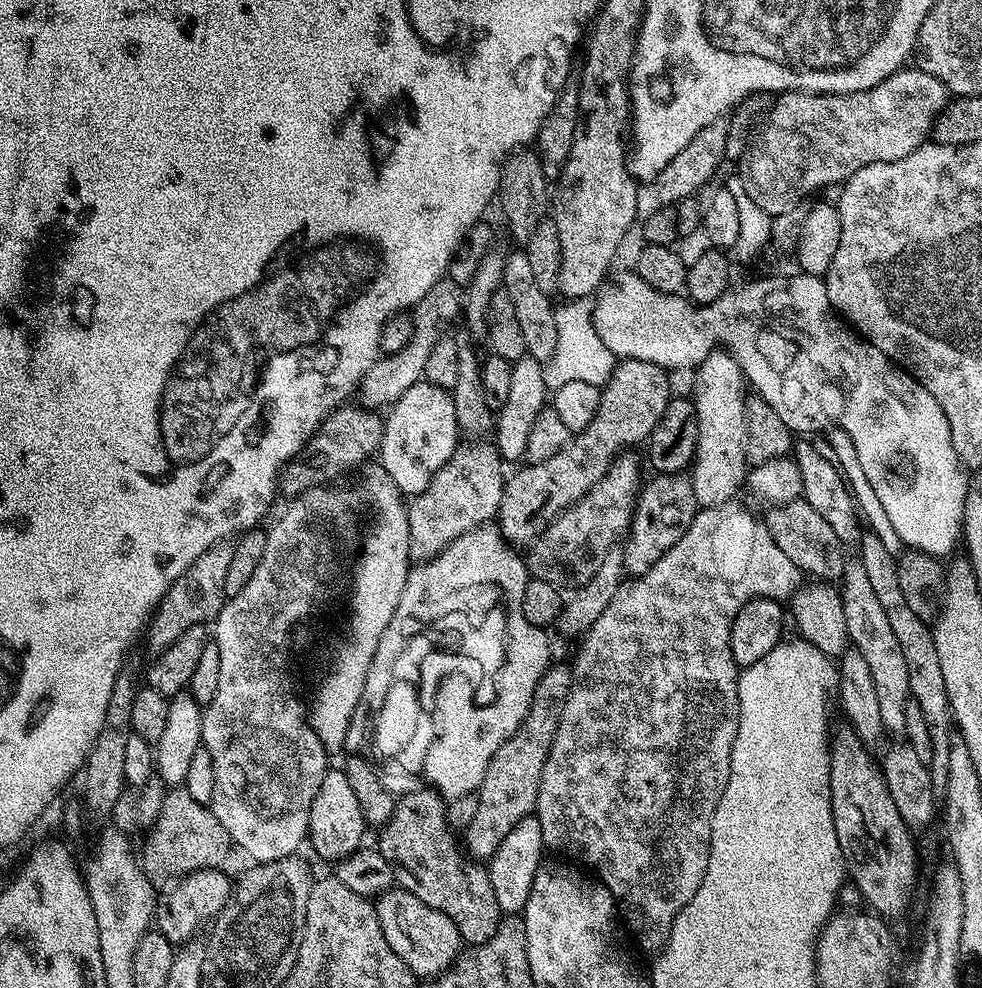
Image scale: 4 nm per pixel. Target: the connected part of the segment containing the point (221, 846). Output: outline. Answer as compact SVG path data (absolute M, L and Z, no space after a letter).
M182 786L165 791L162 810L158 810L158 818L147 829L145 836L148 837L144 840L144 856L142 854L139 857L139 863L156 890L163 889L169 882L175 882L191 872L203 868L220 868L230 849L228 831L222 822L218 822L211 807L194 802L194 798L190 798Z

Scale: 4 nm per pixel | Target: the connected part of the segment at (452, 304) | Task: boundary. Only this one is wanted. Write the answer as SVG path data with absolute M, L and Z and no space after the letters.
M445 278L434 282L426 294L415 306L412 315L412 333L408 344L398 350L397 353L381 355L375 363L369 365L363 380L358 385L359 403L363 407L373 410L384 410L396 404L410 386L414 386L419 380L424 379L426 370L426 358L430 358L430 350L434 348L442 338L440 332L447 320L452 320L462 312L462 288L456 285L452 278Z

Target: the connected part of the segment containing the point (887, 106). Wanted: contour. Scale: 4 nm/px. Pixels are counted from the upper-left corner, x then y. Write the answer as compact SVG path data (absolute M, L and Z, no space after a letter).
M905 66L869 92L787 91L773 100L764 125L755 129L747 145L742 165L754 203L777 213L799 205L819 188L843 185L862 166L906 158L931 137L936 117L950 103L950 93L919 66Z

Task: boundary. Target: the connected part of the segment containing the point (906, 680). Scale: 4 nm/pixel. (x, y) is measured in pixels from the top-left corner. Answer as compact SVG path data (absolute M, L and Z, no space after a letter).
M858 562L845 563L844 575L838 587L842 606L846 610L848 639L855 651L860 652L870 666L885 733L903 733L906 726L907 704L912 700L910 673L906 671L906 657L902 654L902 646L898 646L898 638L890 626L890 618L886 618L886 610L882 610L882 605L874 594L874 586L870 586L866 566Z

